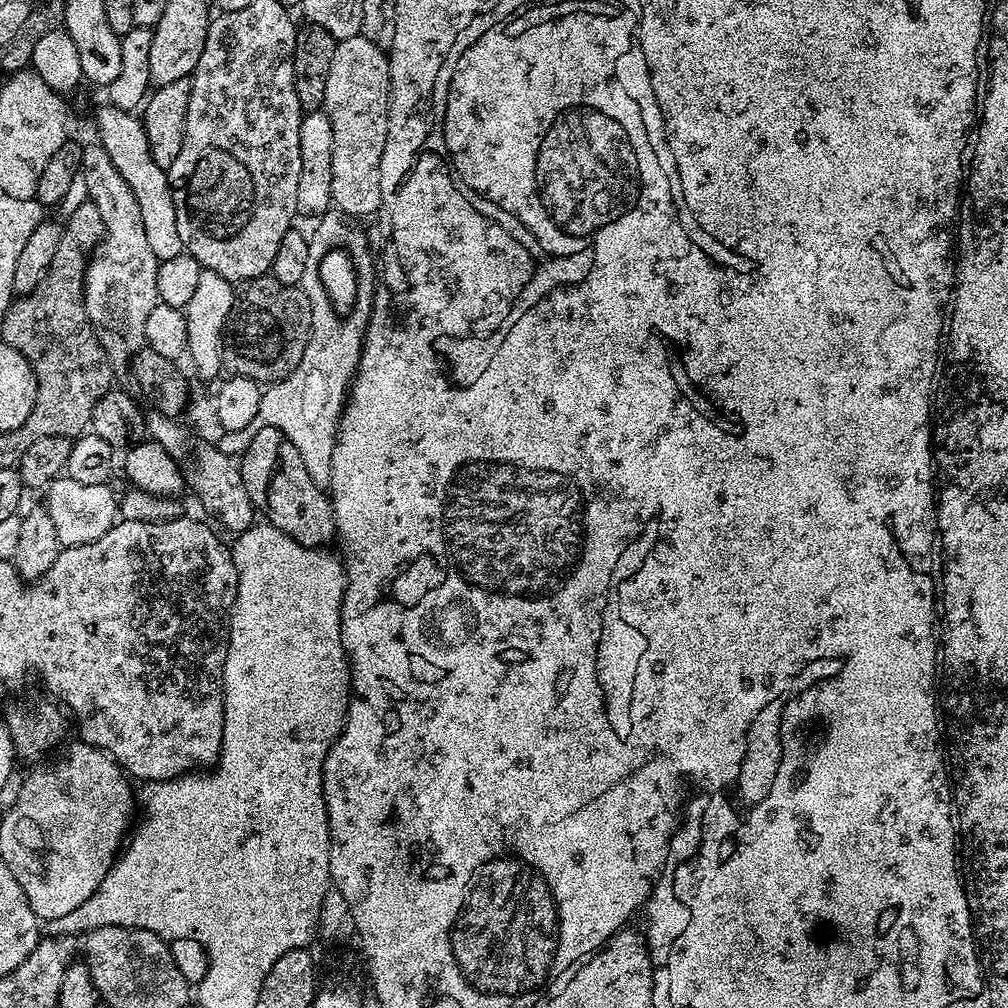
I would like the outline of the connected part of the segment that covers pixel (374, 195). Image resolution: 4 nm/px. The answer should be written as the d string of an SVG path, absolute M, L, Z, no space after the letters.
M361 35L336 41L334 59L330 61L330 74L326 74L326 98L322 110L330 118L330 128L334 130L334 150L330 166L332 202L345 217L372 216L381 211L380 163L382 150L386 150L388 101L391 95L390 66L385 49L374 46L374 42Z

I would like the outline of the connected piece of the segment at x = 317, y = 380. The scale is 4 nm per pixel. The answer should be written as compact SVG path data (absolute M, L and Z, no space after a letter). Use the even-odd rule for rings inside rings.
M329 210L319 217L317 224L320 225L310 232L310 258L306 258L306 274L302 274L304 295L312 307L308 345L302 354L302 362L294 366L285 380L269 383L263 389L256 418L261 425L274 426L285 440L294 442L294 446L298 446L298 454L302 454L302 462L306 462L310 478L318 485L328 486L332 482L332 459L336 437L340 434L340 416L344 413L352 377L356 375L360 361L368 319L374 307L378 272L372 269L368 240L362 229L352 225L355 223L349 222L339 211ZM339 248L351 256L352 265L356 267L356 297L352 307L343 314L332 304L320 277L320 263L328 252Z

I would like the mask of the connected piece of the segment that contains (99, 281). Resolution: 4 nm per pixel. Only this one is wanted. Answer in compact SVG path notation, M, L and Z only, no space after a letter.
M93 142L84 148L80 166L88 187L88 199L98 206L104 223L104 238L89 255L88 268L84 271L86 314L113 369L127 369L132 357L145 347L146 321L150 318L150 310L158 303L158 261L146 238L138 200L114 166L110 154Z

